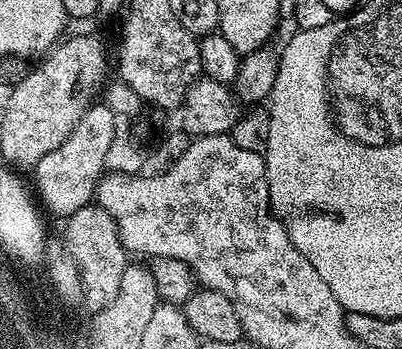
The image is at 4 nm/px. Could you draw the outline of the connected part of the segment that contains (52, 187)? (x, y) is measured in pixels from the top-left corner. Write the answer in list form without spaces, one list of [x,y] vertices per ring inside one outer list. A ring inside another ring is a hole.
[[[91,103],[80,122],[76,122],[72,134],[68,134],[68,138],[64,138],[64,142],[60,142],[56,150],[51,150],[44,154],[44,158],[40,158],[40,162],[32,170],[32,176],[38,187],[37,199],[46,212],[48,210],[54,216],[69,218],[73,212],[95,199],[98,181],[102,179],[106,168],[108,146],[112,143],[114,133],[116,113],[106,104]]]

